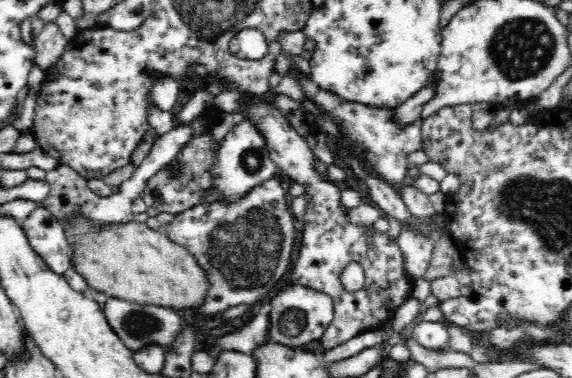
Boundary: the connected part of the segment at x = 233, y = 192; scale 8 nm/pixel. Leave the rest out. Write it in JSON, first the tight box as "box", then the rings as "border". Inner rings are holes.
{"box":[209,121,277,203],"border":[[[249,121],[235,125],[219,144],[215,153],[215,161],[209,167],[210,183],[217,200],[215,202],[235,203],[239,202],[255,187],[262,185],[273,178],[277,165],[270,159],[269,152],[265,147],[265,140]]]}

